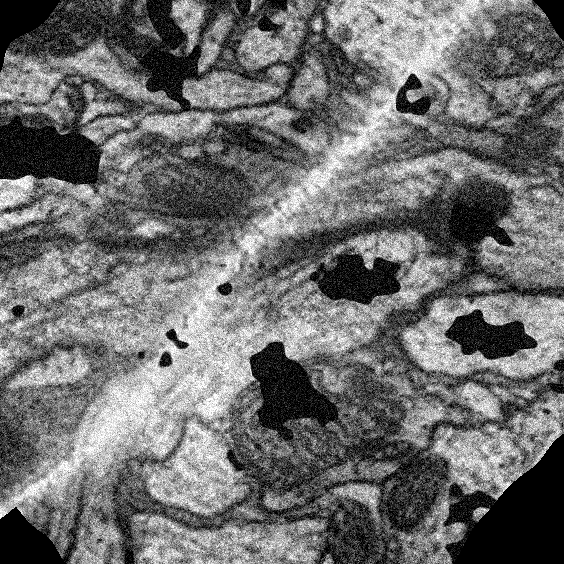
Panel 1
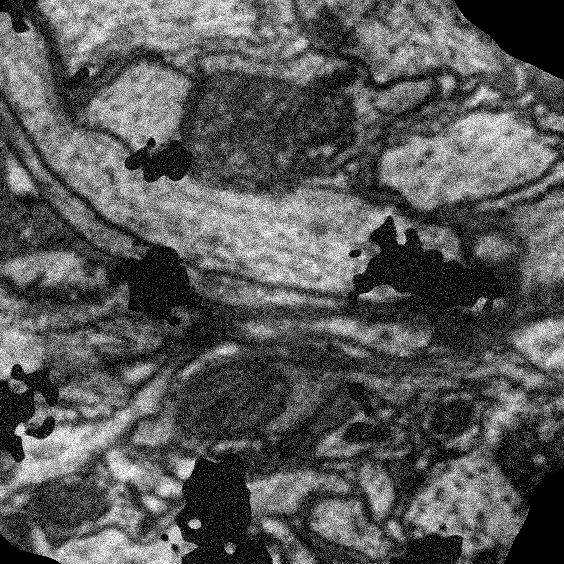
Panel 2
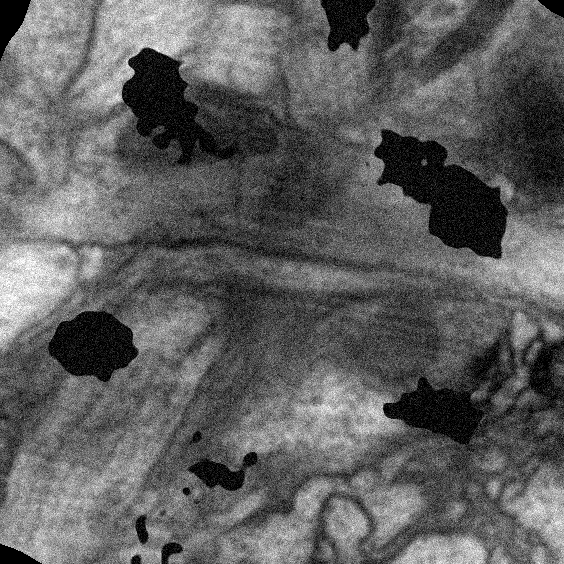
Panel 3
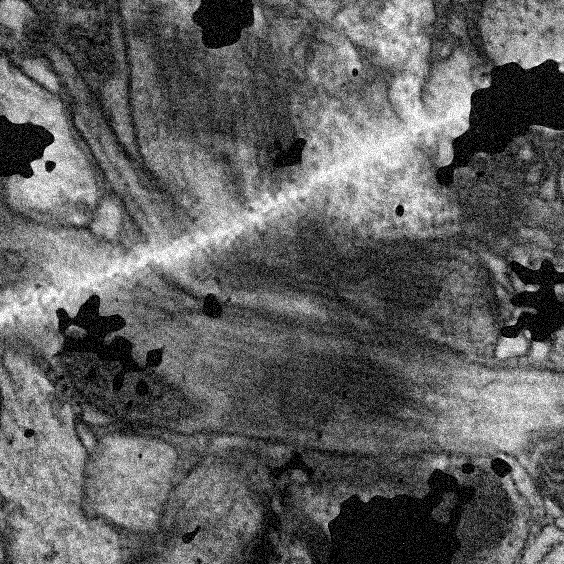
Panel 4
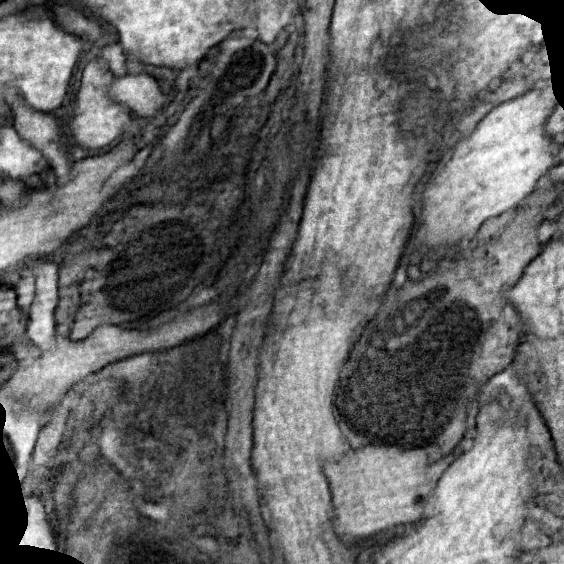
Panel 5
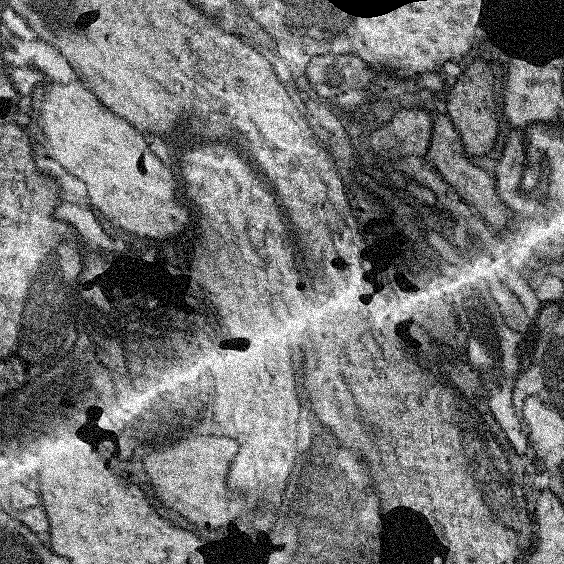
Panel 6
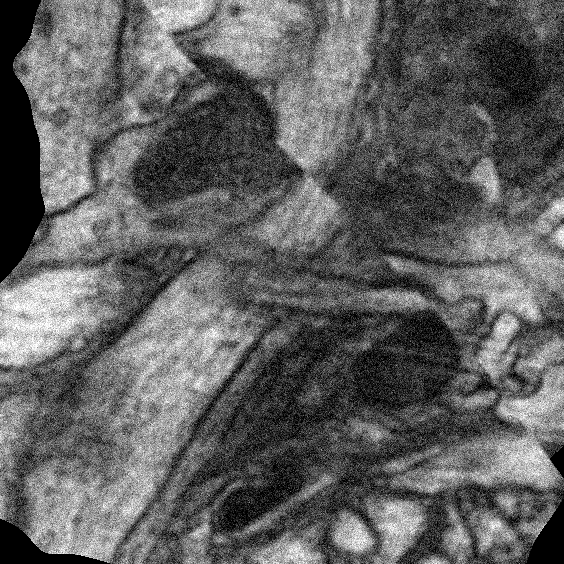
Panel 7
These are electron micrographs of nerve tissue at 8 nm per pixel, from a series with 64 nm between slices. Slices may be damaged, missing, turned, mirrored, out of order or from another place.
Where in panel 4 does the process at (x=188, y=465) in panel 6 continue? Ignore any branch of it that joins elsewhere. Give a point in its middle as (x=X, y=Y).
(x=128, y=478)

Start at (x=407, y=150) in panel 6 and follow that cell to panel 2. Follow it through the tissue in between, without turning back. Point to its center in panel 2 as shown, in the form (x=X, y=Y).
(x=377, y=482)

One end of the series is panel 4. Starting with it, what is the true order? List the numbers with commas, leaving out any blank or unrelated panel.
4, 3, 7, 5, 2, 1, 6

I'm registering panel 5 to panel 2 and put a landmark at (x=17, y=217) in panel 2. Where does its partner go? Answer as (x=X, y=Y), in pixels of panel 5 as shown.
(x=212, y=545)

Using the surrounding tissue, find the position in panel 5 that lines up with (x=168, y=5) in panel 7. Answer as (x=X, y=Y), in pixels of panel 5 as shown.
(x=482, y=475)

